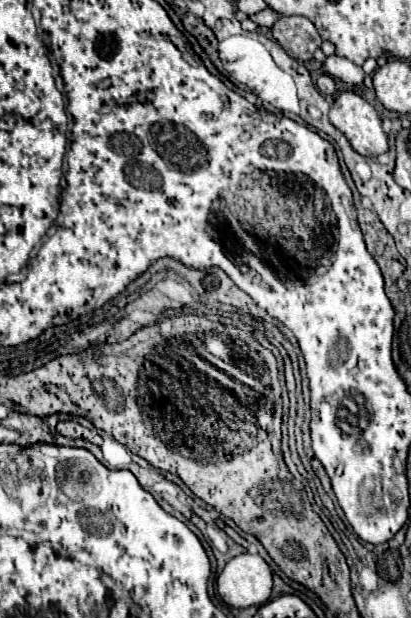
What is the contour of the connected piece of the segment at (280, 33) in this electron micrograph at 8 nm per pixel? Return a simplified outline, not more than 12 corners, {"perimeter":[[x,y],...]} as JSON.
{"perimeter":[[281,16],[273,38],[295,60],[307,62],[321,36],[305,16]]}

